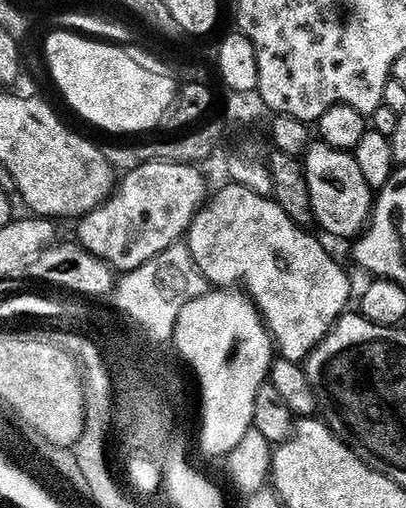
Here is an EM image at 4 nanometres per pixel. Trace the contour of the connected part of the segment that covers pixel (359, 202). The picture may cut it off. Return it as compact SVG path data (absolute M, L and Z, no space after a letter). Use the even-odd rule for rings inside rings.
M315 141L307 148L302 165L304 175L308 179L315 223L318 226L328 226L329 234L340 235L343 239L350 240L358 236L368 226L371 218L373 189L365 181L365 177L361 177L361 169L357 166L354 154L333 149L325 142Z

